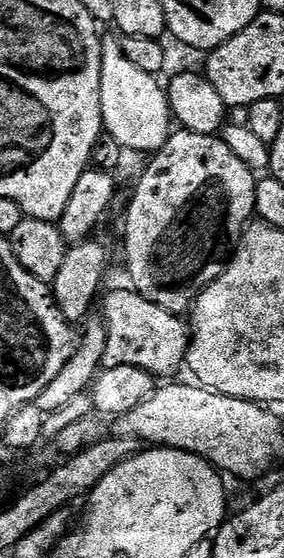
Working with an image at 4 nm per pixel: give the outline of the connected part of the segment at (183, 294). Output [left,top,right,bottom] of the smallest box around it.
[124,129,257,316]

